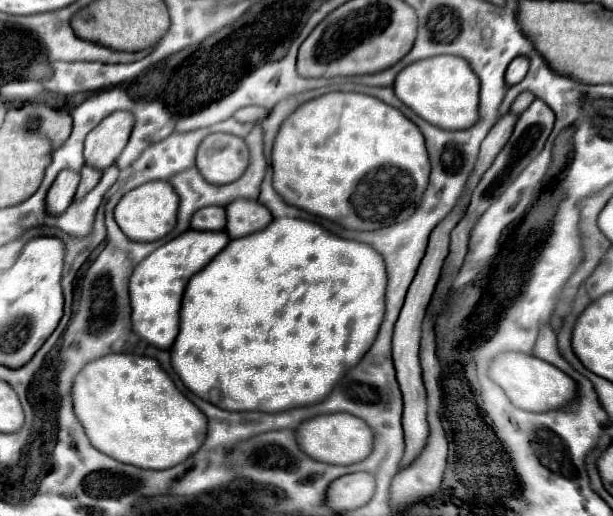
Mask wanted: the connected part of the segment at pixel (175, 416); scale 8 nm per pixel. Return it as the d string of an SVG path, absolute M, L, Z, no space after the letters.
M110 354L84 366L72 386L74 412L90 442L118 462L164 470L184 462L204 442L208 420L162 370L156 358Z

